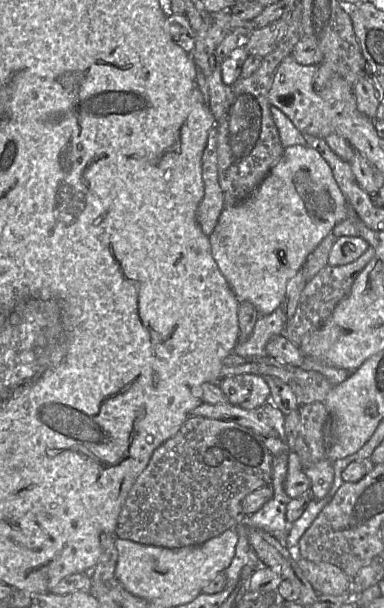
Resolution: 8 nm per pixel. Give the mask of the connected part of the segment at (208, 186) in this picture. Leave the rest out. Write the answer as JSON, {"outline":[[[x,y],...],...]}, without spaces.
{"outline":[[[213,126],[209,131],[207,143],[202,155],[202,179],[204,196],[196,211],[196,220],[203,231],[209,236],[224,209],[224,194],[218,175],[218,130]]]}

